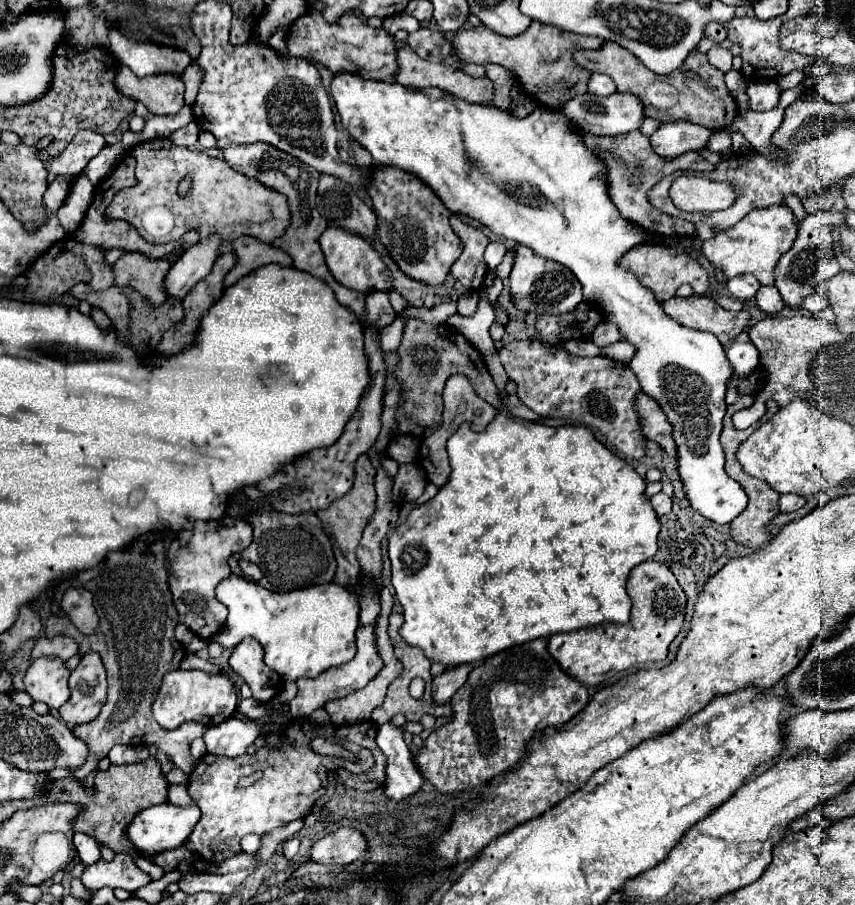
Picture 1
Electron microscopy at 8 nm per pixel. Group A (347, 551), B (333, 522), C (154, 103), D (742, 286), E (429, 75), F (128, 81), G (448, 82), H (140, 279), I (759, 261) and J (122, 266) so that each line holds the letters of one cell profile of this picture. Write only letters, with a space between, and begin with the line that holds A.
A B
C F
D
E G
H J
I

